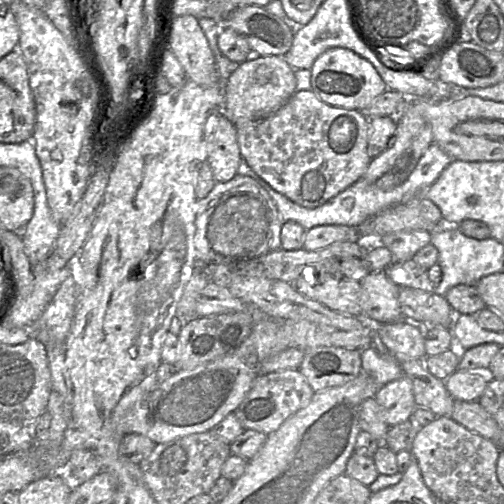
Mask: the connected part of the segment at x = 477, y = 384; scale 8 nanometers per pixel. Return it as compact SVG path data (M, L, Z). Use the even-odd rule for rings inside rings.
M457 369L445 380L448 393L456 400L473 402L482 396L491 378L486 372Z

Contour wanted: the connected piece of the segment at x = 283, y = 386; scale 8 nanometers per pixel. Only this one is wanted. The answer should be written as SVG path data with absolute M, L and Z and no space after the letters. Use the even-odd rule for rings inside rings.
M298 369L259 374L242 403L234 411L245 430L268 435L299 410L307 407L315 392Z

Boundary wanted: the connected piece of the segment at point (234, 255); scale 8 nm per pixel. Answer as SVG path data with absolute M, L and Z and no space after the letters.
M236 174L227 182L216 182L209 194L196 202L196 232L194 238L187 236L186 266L194 266L195 260L230 264L278 250L283 223L268 192L254 179Z

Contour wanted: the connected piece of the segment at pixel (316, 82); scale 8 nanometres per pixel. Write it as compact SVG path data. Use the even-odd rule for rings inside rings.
M334 47L326 50L316 58L310 70L312 90L331 106L361 111L387 90L372 63L347 48Z

